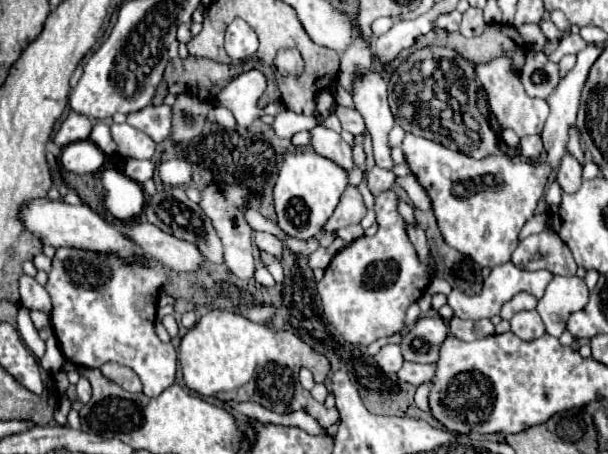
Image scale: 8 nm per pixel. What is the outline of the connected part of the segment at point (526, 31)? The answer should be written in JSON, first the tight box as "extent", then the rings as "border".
{"extent":[517,24,547,50],"border":[[[537,24],[519,26],[517,32],[521,34],[521,38],[523,38],[527,44],[535,44],[535,50],[543,50],[545,44],[547,44],[547,38],[545,38],[545,34],[541,32],[541,28],[539,28]]]}

